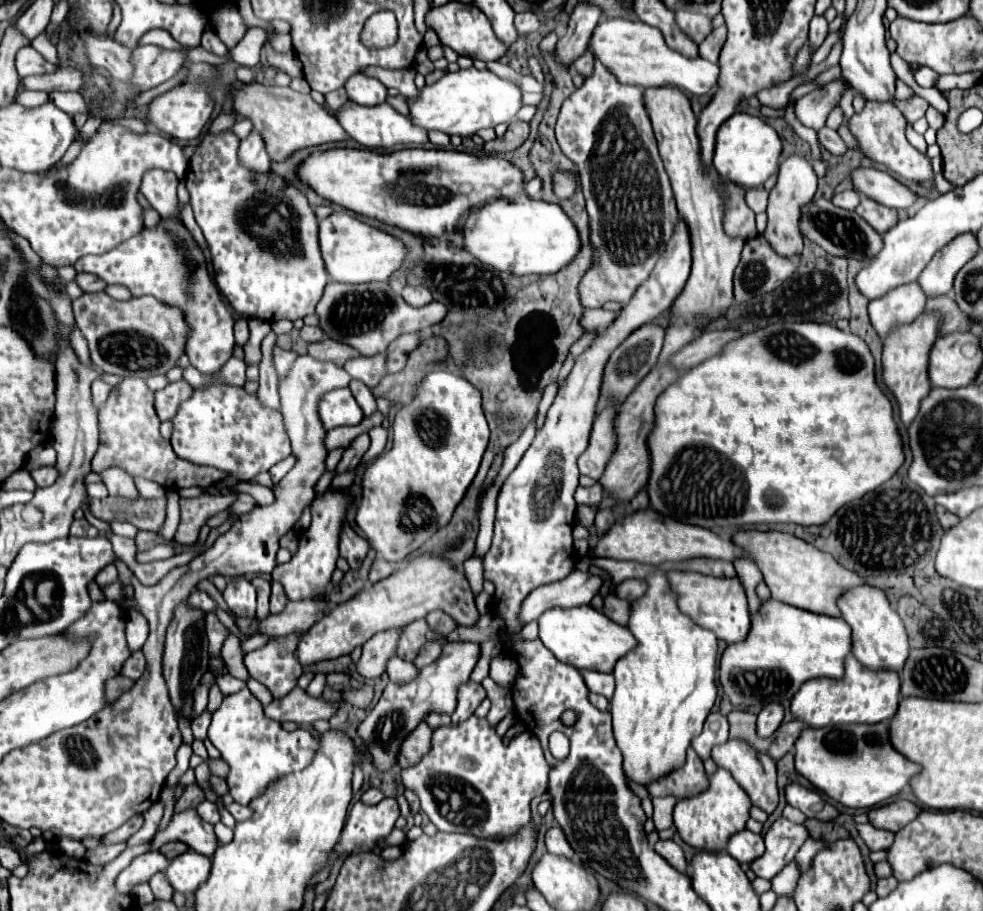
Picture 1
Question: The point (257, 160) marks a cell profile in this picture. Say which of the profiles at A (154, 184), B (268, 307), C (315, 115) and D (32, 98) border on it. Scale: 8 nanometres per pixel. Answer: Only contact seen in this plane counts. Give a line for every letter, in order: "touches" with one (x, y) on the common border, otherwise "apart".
A: apart
B: touches (247, 166)
C: touches (264, 142)
D: apart

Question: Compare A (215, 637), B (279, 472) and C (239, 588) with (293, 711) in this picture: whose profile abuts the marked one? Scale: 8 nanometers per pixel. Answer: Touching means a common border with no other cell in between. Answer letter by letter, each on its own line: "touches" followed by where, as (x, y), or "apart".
A: apart
B: apart
C: apart

